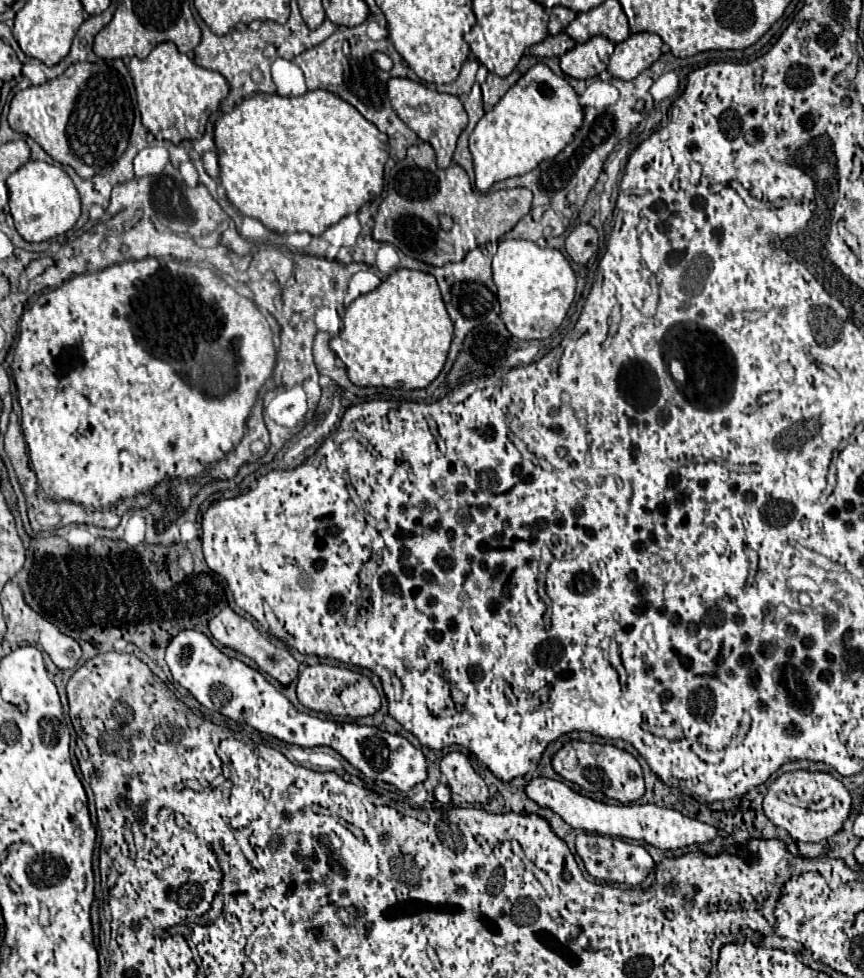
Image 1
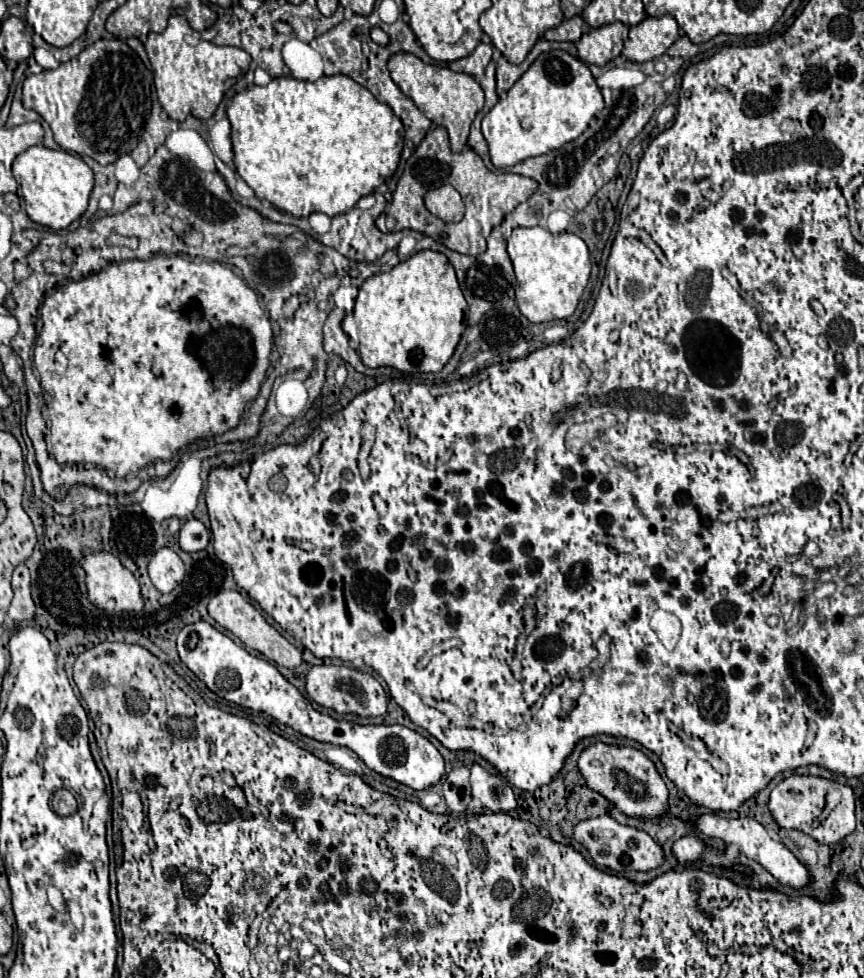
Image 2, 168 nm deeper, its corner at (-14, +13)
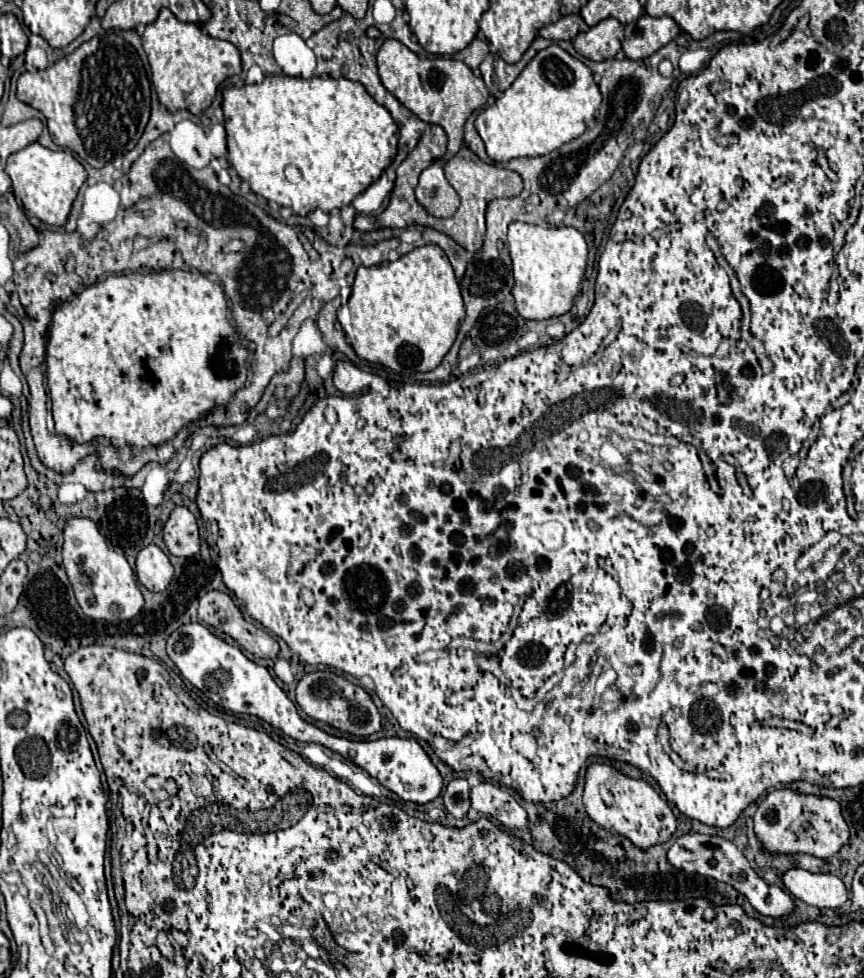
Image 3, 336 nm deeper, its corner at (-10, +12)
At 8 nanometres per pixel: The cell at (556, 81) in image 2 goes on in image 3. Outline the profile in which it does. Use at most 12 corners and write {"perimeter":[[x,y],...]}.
{"perimeter":[[552,44],[476,116],[494,162],[578,138],[602,102]]}

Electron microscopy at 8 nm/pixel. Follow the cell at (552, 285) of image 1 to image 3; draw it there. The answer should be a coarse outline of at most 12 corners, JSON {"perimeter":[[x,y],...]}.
{"perimeter":[[512,222],[516,310],[566,314],[586,272],[576,228]]}

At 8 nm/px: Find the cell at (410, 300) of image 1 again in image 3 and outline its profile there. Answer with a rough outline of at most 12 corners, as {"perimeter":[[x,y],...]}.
{"perimeter":[[434,244],[360,266],[358,358],[434,370],[464,318]]}

